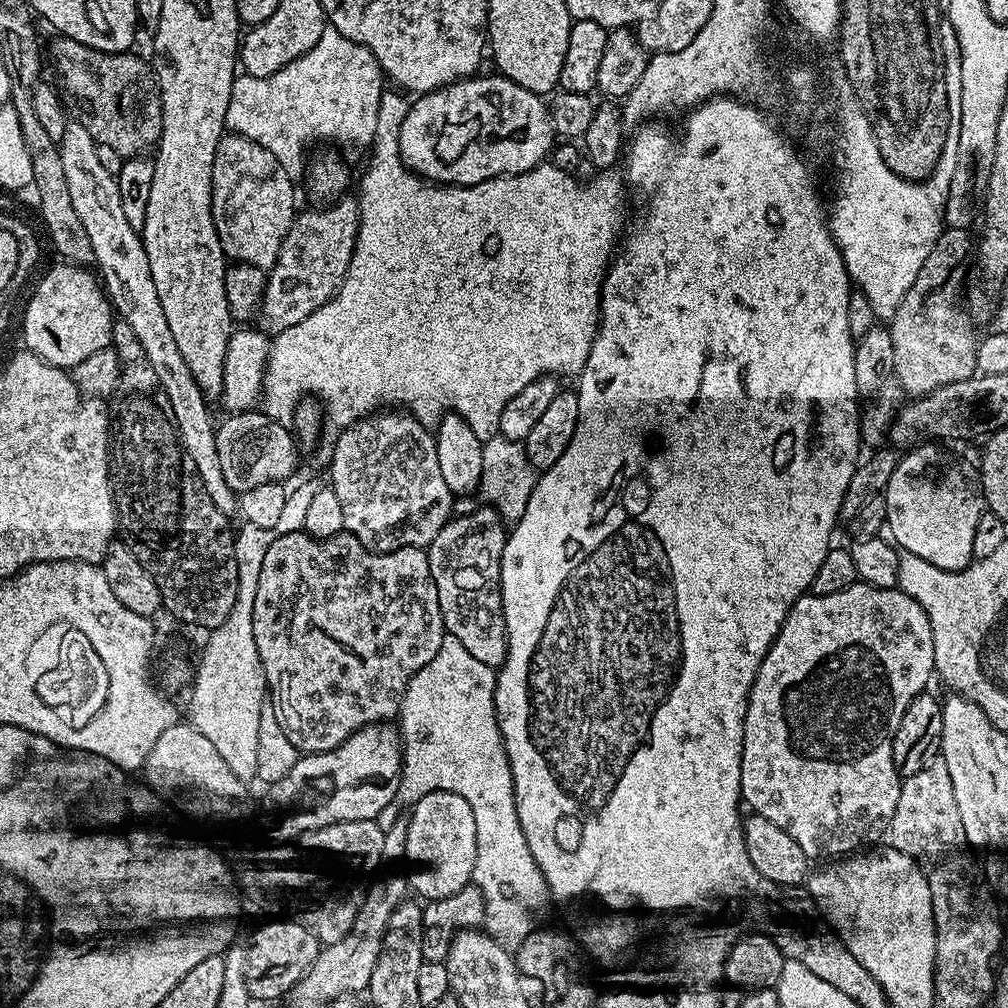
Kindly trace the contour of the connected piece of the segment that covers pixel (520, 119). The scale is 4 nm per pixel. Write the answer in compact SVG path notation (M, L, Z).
M477 74L467 80L458 80L455 84L447 84L444 88L436 88L432 92L425 92L417 95L409 103L406 118L400 122L400 133L398 134L398 146L400 147L400 161L408 168L408 171L416 173L417 176L434 184L443 184L445 186L463 186L465 184L477 184L486 182L490 178L499 176L513 176L522 174L526 170L536 168L539 164L545 163L549 159L550 153L554 147L554 133L552 131L552 119L548 113L548 104L535 92L526 90L518 86L513 80L499 74L492 76L483 76Z

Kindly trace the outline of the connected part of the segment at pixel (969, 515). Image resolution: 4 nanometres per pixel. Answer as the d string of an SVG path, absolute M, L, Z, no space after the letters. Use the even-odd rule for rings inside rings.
M924 442L903 453L882 493L888 519L886 532L897 549L918 554L943 572L961 572L974 559L974 530L986 505L977 473L944 448Z

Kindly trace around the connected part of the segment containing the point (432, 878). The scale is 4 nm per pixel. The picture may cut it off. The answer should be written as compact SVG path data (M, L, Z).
M431 792L411 805L406 834L407 878L421 901L449 898L470 884L476 857L474 810L458 794Z

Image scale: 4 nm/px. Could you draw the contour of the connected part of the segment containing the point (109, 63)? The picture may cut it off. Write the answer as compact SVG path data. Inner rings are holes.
M57 35L52 44L52 64L60 75L59 87L62 89L62 100L67 111L96 140L97 144L116 146L122 157L139 157L145 144L155 145L160 138L160 89L156 87L156 77L147 59L139 60L127 52L103 52L90 46L82 46L82 42L74 42L74 38Z

